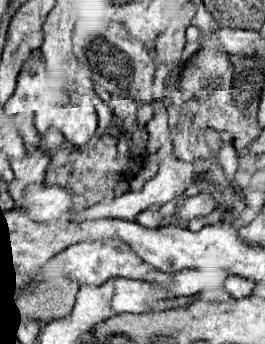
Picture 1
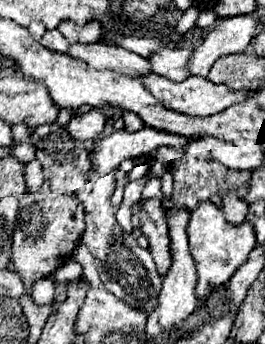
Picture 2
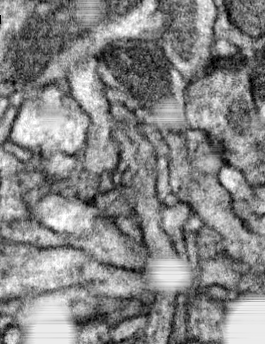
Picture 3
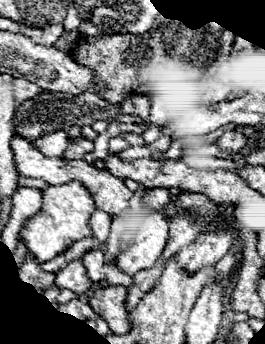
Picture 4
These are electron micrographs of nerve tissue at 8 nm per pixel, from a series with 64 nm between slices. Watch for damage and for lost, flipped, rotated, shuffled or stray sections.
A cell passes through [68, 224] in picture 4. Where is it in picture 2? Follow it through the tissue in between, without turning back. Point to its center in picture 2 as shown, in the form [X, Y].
[218, 247]

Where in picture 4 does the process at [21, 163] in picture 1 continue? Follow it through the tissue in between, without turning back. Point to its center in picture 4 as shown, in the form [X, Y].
[113, 304]

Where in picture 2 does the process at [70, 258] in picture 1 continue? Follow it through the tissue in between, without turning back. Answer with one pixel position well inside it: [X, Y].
[195, 94]

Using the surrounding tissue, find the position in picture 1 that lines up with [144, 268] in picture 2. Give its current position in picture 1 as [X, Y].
[100, 74]

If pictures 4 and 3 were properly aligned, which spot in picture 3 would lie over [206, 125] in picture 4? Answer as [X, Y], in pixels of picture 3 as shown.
[210, 215]

